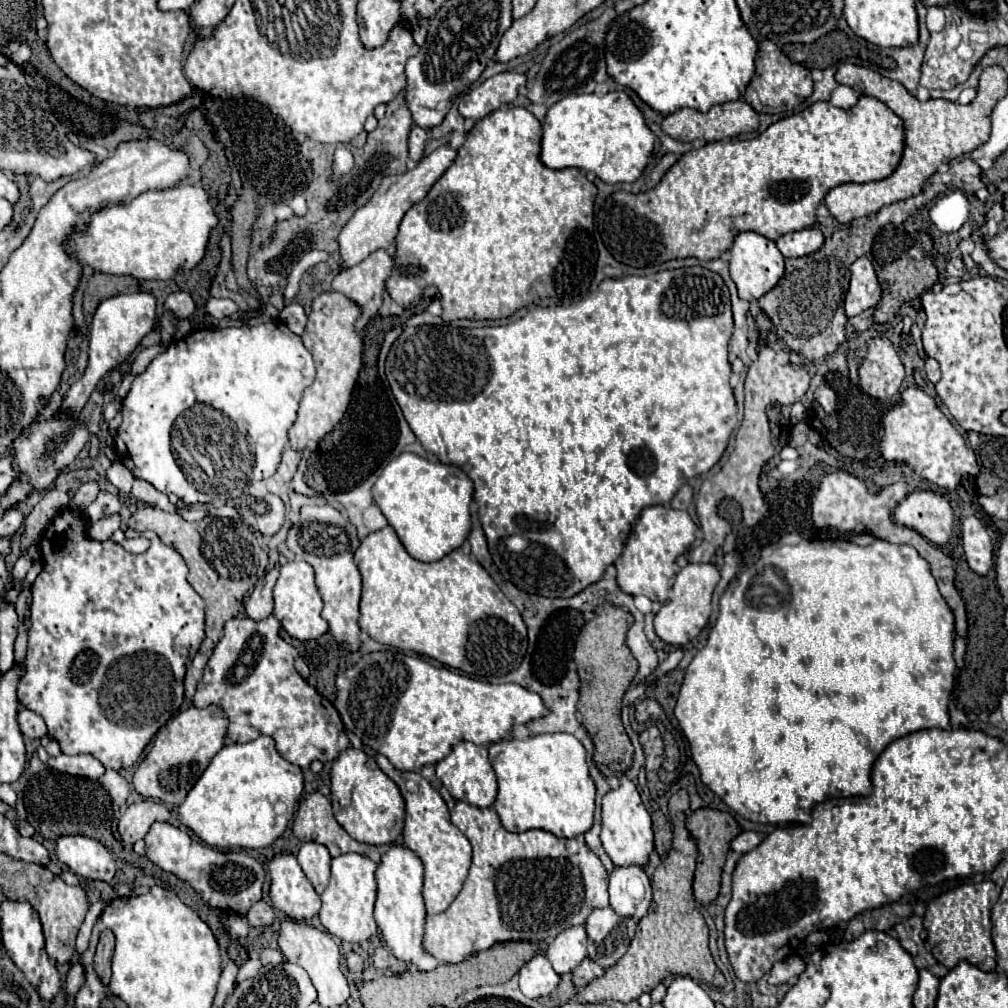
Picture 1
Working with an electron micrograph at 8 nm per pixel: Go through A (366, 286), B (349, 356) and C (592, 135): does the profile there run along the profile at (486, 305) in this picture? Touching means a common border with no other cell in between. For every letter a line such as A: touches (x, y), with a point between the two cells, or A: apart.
A: touches (390, 273)
B: apart
C: touches (551, 167)

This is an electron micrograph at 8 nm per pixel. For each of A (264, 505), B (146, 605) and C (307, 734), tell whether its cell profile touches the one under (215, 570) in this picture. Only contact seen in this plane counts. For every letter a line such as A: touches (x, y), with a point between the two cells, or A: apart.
A: touches (245, 525)
B: touches (186, 576)
C: touches (212, 652)

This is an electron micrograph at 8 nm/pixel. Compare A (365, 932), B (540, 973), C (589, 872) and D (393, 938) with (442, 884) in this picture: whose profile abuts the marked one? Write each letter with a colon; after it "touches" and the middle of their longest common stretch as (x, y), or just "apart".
A: apart
B: apart
C: touches (469, 867)
D: touches (423, 872)

